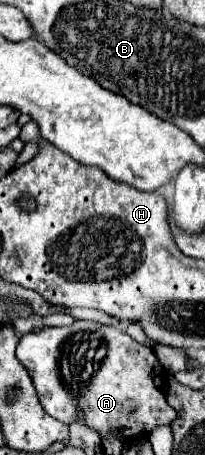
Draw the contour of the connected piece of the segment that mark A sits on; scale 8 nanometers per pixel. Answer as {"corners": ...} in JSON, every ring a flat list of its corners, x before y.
{"corners":[[75,321,69,327,45,327,39,331,31,331,19,341,17,359,29,371,39,393,39,401,51,417,63,423,73,423,77,419,77,409,83,409,87,415,87,425,99,429,101,437,119,429,131,431,121,433,121,437,125,435,125,439,149,435,153,427,169,425,177,415,175,409,167,403,165,393,161,389,163,369,159,367,159,361,155,359,153,351,149,347,139,345,135,339,131,339,117,327,99,325,95,321]]}

